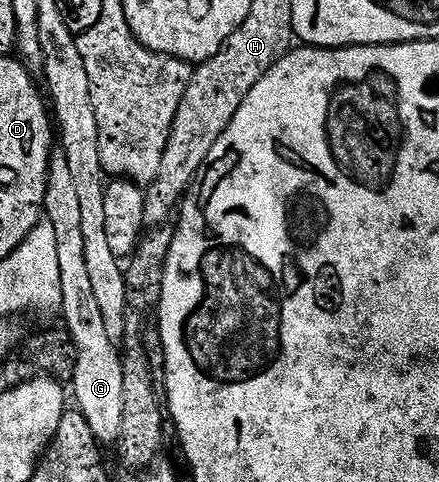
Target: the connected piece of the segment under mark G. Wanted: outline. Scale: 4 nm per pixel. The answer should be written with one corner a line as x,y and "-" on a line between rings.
62,151
52,152
51,155
43,211
46,220
53,223
53,231
57,231
57,260
61,262
63,296
62,324
71,333
77,347
77,371
69,382
73,401
85,419
89,419
89,427
93,427
96,439
101,443
115,443
121,435
121,419
125,412
125,390
121,376
123,359
120,346
109,339
105,331
101,310
89,280
85,264
85,234
81,231
81,199
75,190
69,159

